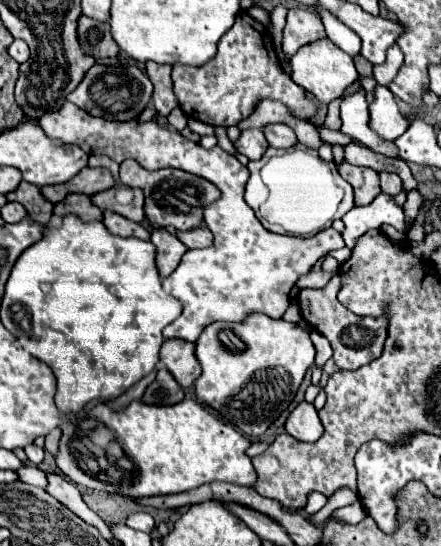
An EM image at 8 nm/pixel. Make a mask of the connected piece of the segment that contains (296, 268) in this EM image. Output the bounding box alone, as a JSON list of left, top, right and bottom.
[39,102,345,342]

